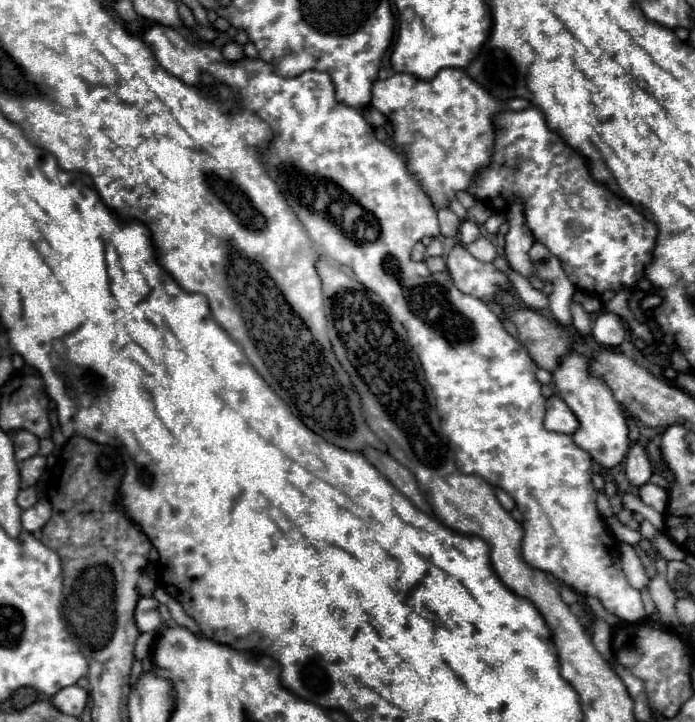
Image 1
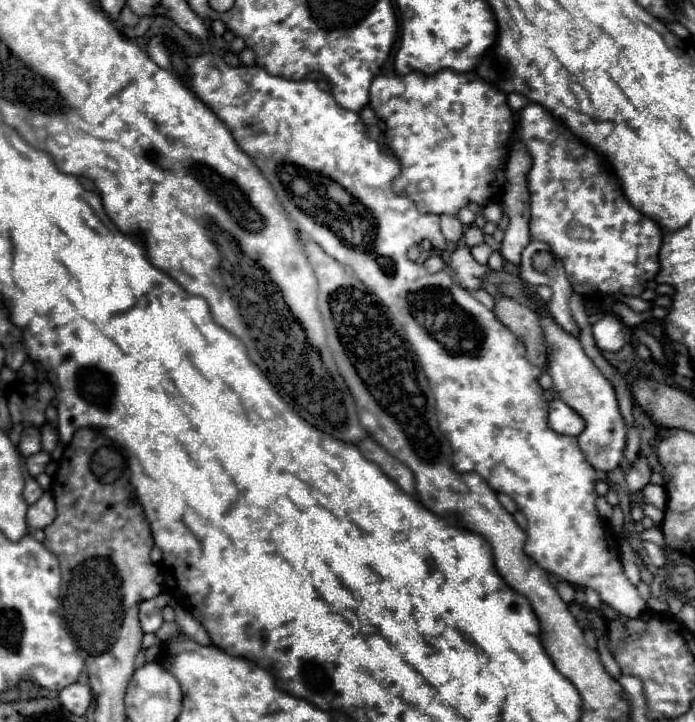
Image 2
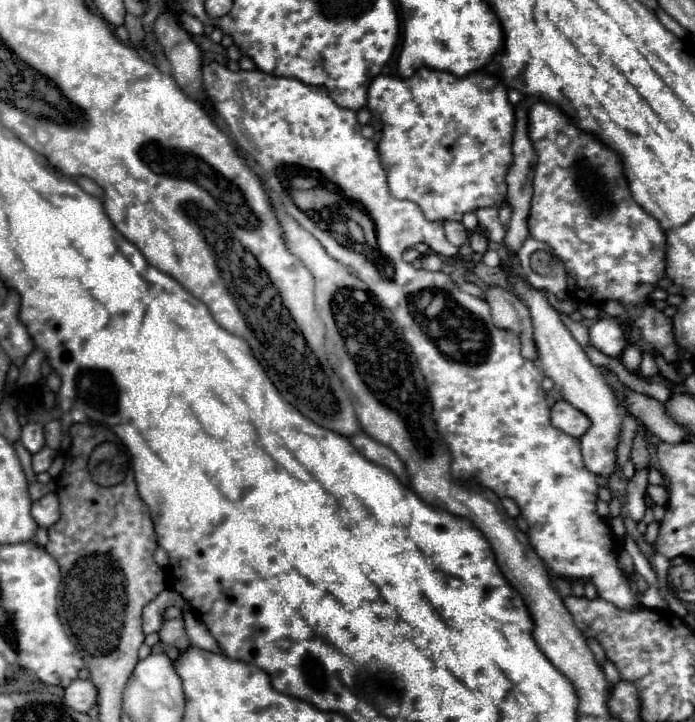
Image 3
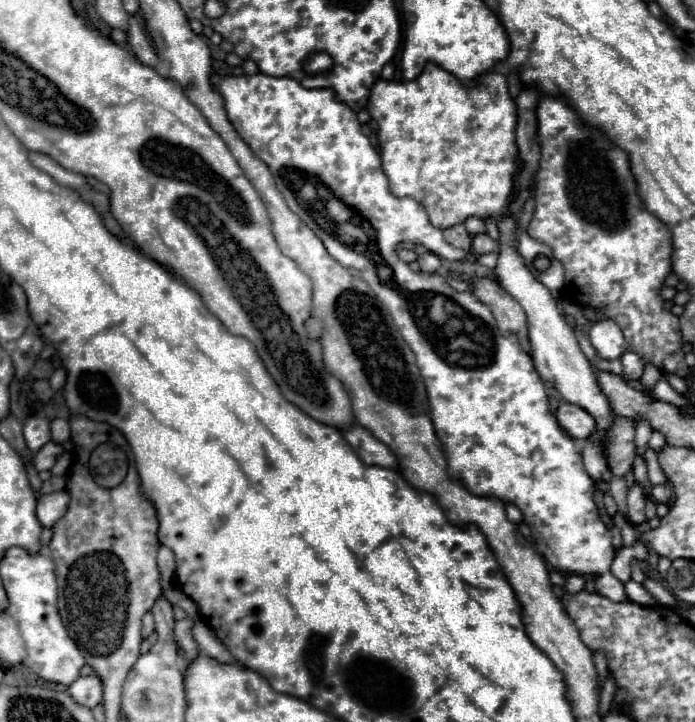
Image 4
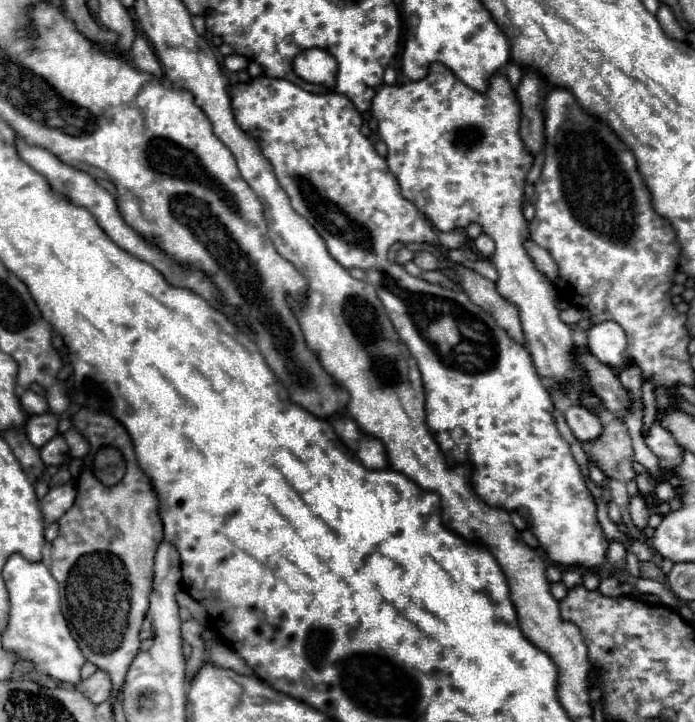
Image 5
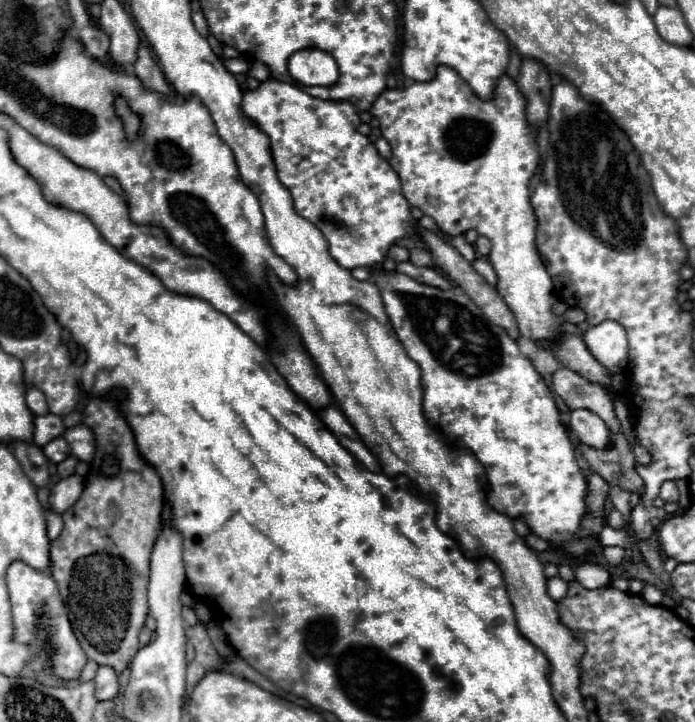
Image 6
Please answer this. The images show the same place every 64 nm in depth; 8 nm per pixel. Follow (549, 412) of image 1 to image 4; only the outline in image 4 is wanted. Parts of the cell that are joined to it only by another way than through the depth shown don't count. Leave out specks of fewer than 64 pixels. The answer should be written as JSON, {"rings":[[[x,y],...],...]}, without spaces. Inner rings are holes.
{"rings":[[[562,404],[556,412],[556,420],[576,440],[586,440],[596,432],[596,420],[576,404]]]}

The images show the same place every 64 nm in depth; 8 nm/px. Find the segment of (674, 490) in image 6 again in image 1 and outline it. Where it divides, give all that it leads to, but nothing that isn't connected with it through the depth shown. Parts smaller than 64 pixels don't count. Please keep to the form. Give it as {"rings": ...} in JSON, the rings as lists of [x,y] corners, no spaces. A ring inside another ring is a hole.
{"rings":[[[648,482],[648,484],[640,486],[640,500],[658,512],[664,512],[666,504],[668,504],[668,492],[664,488]]]}

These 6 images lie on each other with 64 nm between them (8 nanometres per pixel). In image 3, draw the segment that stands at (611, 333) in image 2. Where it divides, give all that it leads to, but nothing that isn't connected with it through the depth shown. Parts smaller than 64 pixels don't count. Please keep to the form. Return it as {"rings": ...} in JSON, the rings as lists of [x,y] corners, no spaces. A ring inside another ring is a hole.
{"rings":[[[600,318],[590,326],[590,342],[606,356],[620,356],[626,348],[626,336],[618,318]]]}

